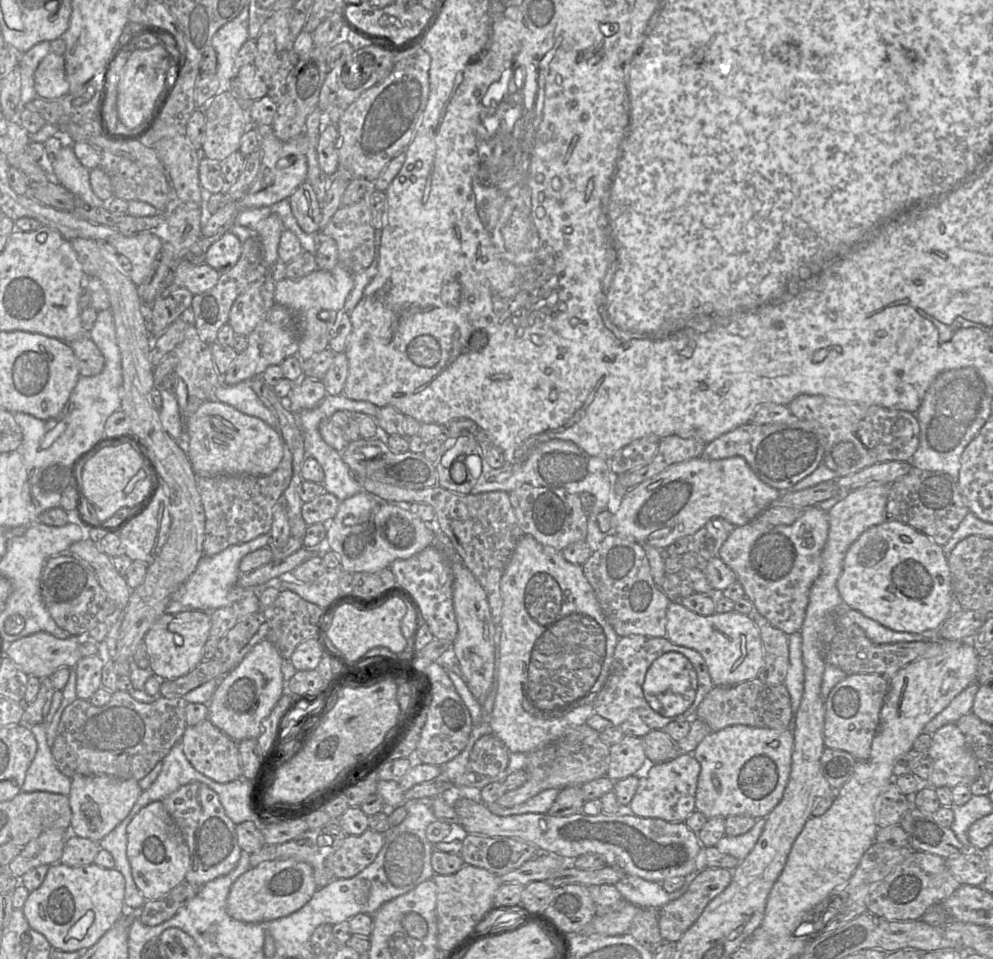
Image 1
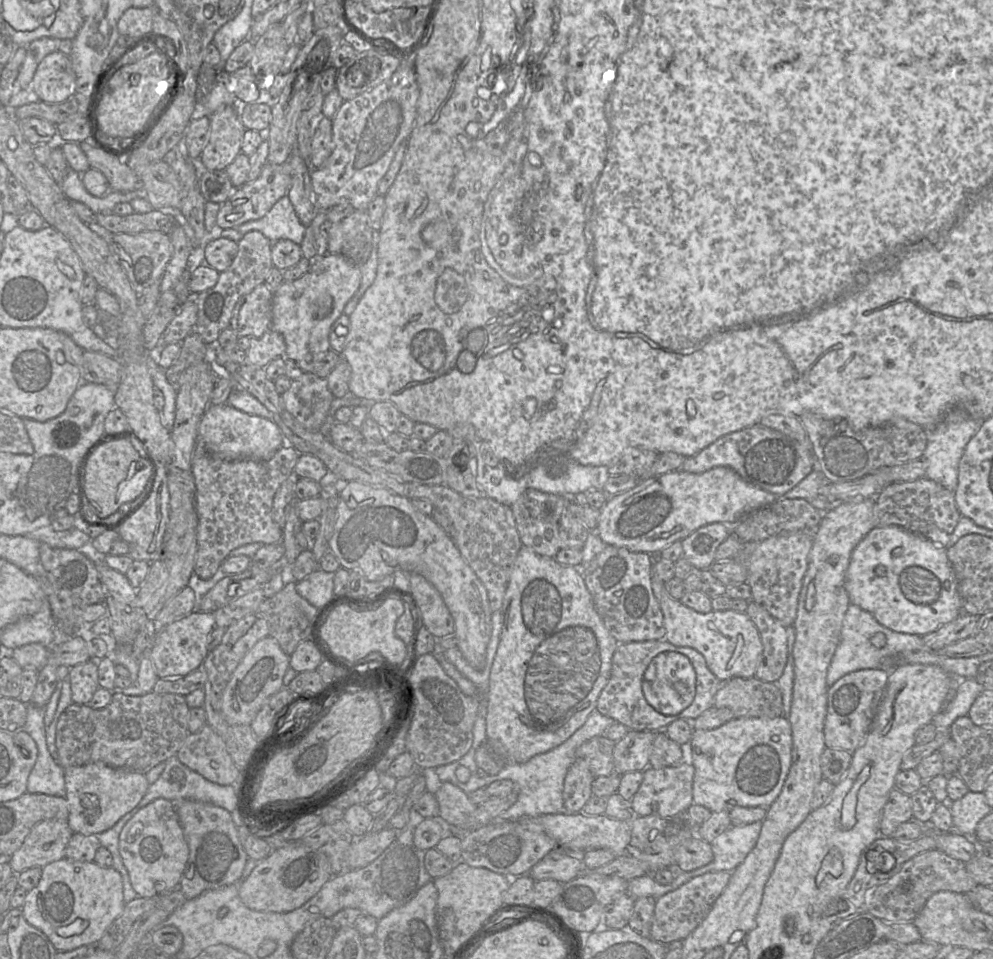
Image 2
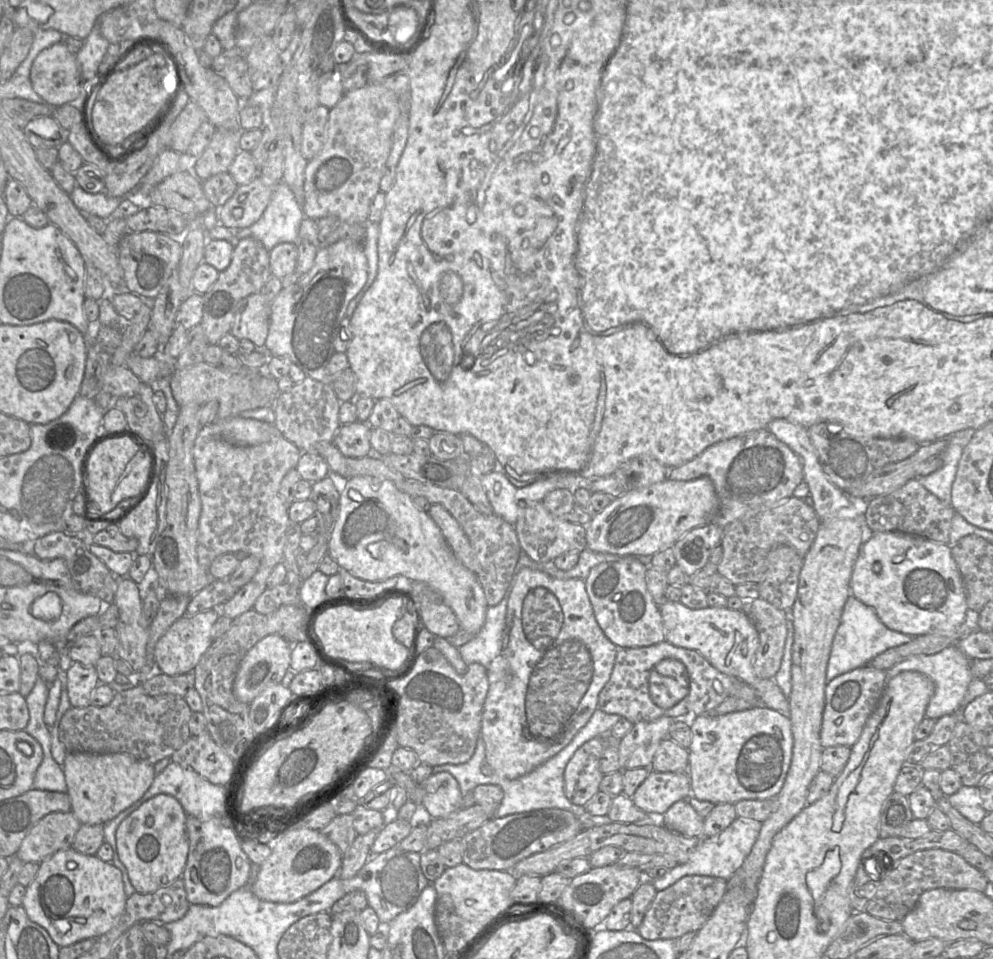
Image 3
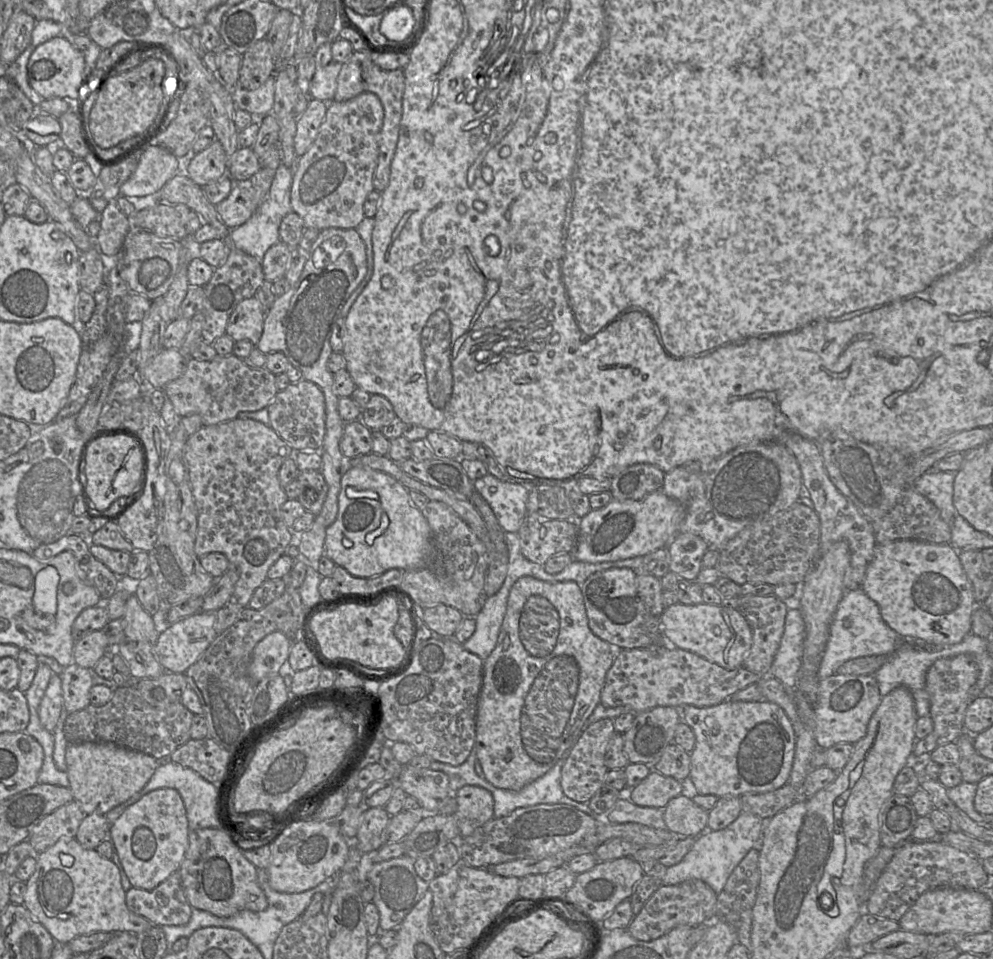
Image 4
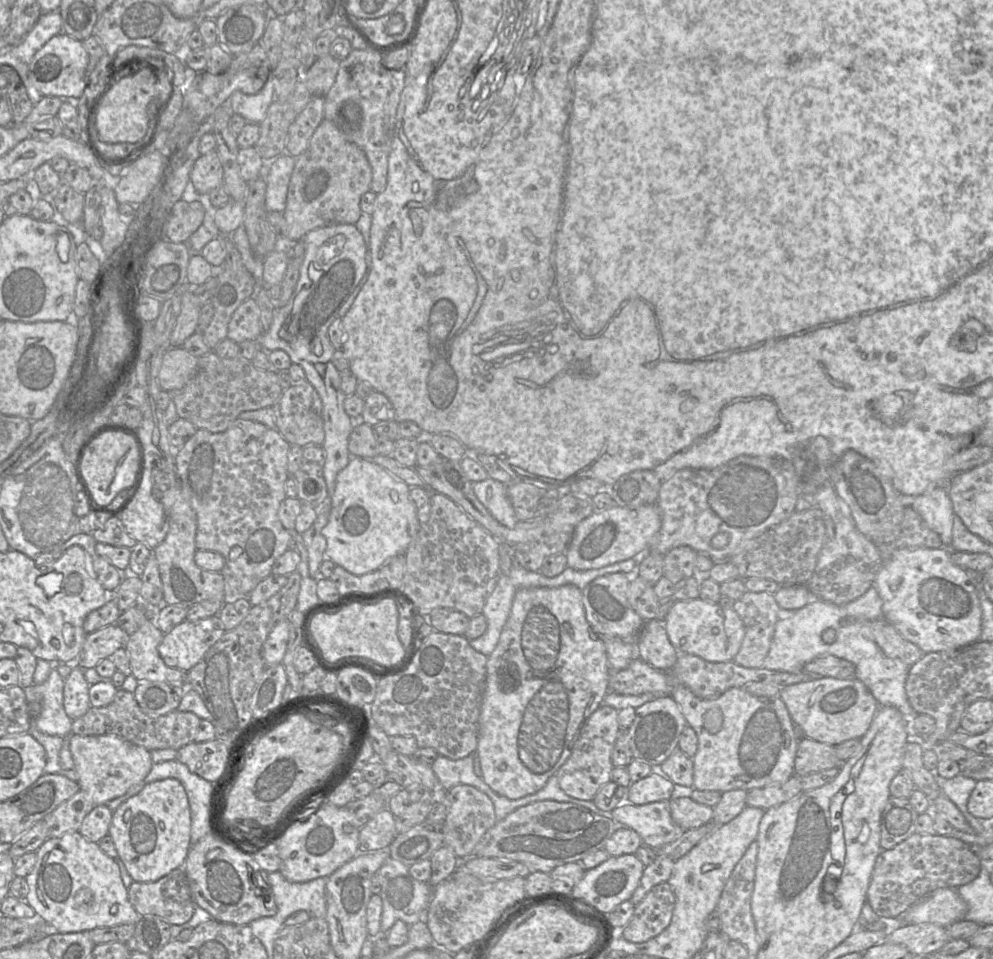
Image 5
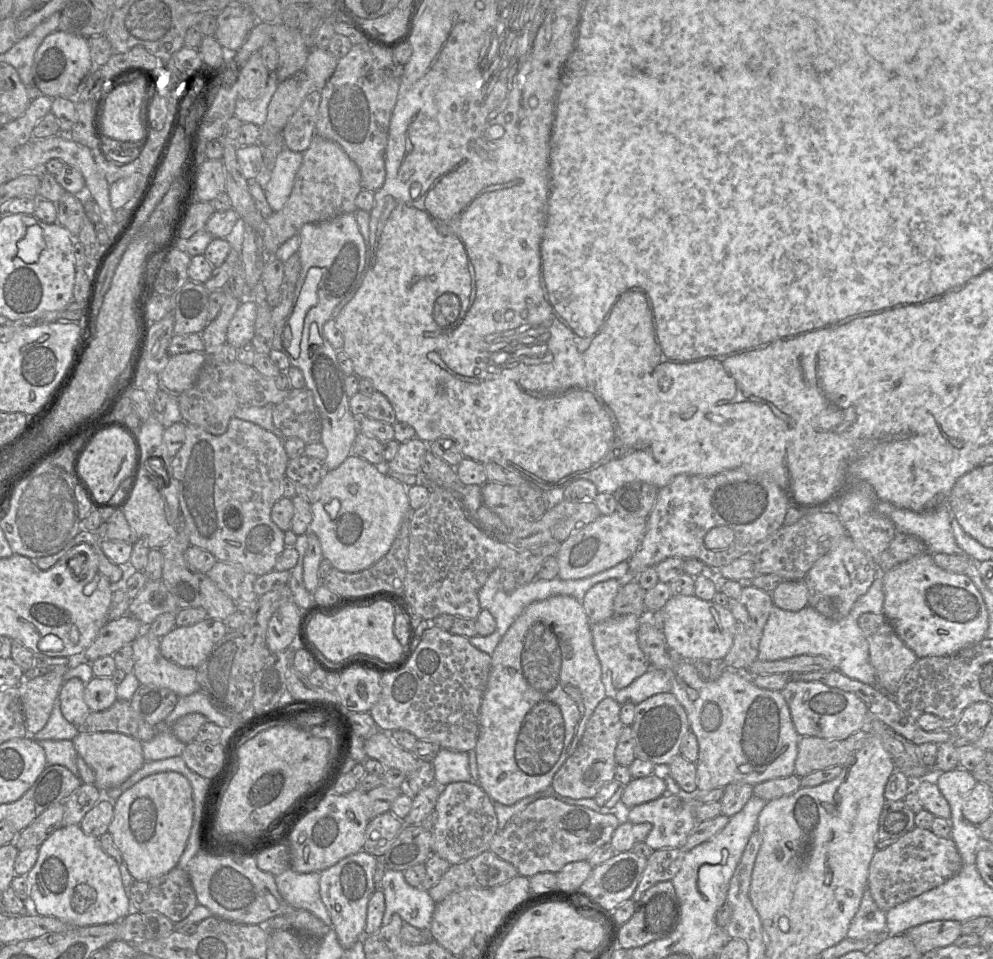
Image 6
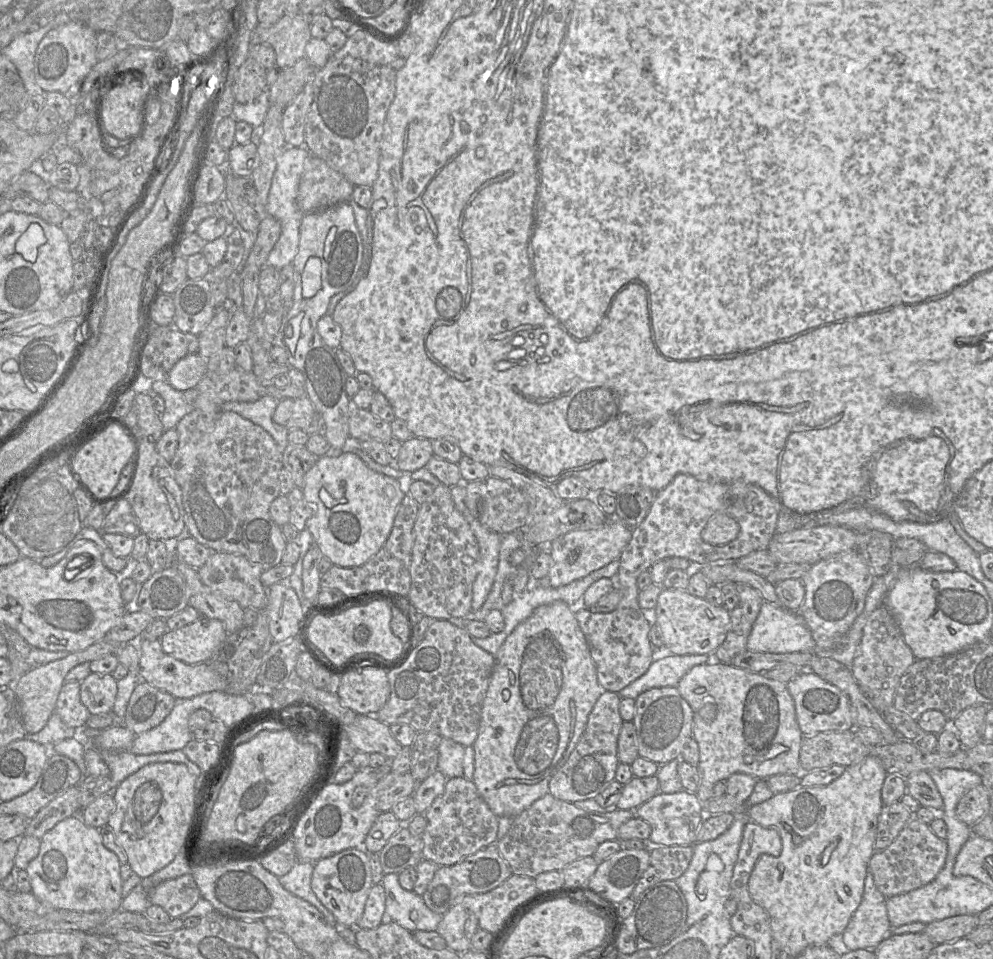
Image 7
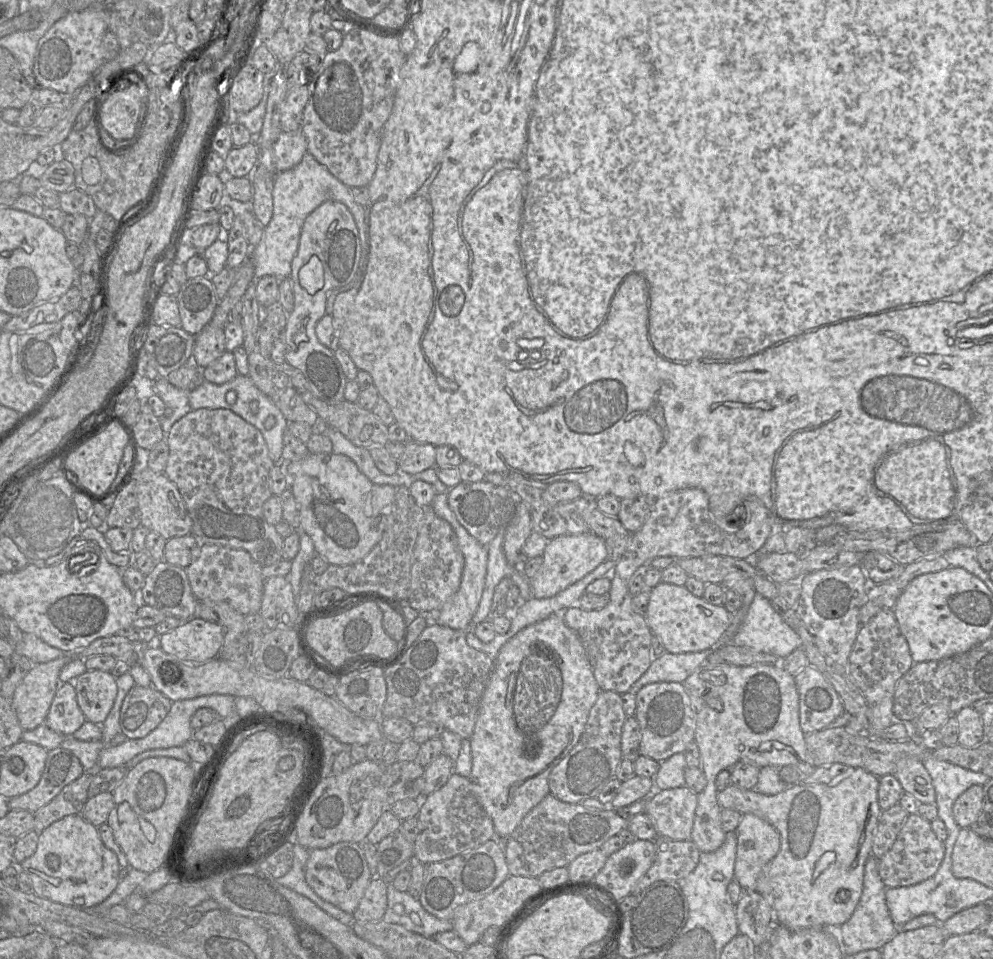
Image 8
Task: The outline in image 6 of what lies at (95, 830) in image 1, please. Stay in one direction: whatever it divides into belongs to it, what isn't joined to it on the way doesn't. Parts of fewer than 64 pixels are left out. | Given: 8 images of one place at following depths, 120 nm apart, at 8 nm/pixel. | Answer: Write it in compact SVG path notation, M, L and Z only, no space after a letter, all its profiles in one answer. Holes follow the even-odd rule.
M116 732L78 733L72 740L80 757L95 773L95 786L102 792L119 786L146 762L142 742Z

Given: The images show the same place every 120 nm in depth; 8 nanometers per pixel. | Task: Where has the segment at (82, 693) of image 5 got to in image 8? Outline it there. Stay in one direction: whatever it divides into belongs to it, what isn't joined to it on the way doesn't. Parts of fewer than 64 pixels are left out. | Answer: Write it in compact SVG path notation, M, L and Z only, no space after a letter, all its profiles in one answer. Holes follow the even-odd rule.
M60 681L44 724L56 733L72 736L85 721L77 703L74 682Z

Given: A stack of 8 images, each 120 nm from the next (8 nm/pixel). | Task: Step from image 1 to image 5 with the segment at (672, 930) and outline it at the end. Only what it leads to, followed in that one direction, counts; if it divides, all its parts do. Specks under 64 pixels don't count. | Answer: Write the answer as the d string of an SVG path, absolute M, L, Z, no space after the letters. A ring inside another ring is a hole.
M667 882L655 885L635 906L634 913L620 931L632 943L646 942L662 933L670 924L675 907L675 895Z

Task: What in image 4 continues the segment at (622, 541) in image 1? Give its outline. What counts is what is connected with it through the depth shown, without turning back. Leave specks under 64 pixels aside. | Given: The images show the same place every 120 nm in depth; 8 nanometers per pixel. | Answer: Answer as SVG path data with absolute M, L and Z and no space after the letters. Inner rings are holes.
M611 568L590 575L581 585L590 630L617 650L661 644L660 618L653 616L640 598L636 578L637 573L630 568Z

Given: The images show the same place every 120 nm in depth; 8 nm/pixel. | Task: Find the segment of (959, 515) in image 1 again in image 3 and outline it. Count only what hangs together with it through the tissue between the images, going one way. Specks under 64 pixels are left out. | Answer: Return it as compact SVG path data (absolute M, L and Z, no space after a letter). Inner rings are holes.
M911 479L897 490L867 500L864 520L871 532L898 532L948 544L955 510L928 491L919 479Z

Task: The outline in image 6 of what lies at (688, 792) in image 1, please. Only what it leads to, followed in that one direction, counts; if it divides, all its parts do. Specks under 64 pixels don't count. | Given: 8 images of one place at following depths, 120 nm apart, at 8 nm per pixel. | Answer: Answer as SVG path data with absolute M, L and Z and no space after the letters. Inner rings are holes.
M658 769L649 776L632 778L631 781L625 785L620 801L626 807L626 810L629 810L634 806L661 797L667 793L666 788L664 771Z

